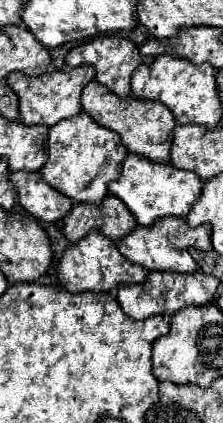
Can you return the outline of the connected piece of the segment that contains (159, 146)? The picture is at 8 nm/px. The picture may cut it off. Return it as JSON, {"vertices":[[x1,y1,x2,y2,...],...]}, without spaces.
{"vertices":[[91,82,81,96,81,104,83,110,101,126,115,130,125,148,133,154,145,156,151,162,159,162,159,164,169,164,169,148,173,142,173,130,175,130,175,116,171,114,171,110,167,110,167,106,159,104,159,102,151,102,151,100,135,100,133,96,129,98,119,98,115,96,109,88,105,88,99,82]]}

